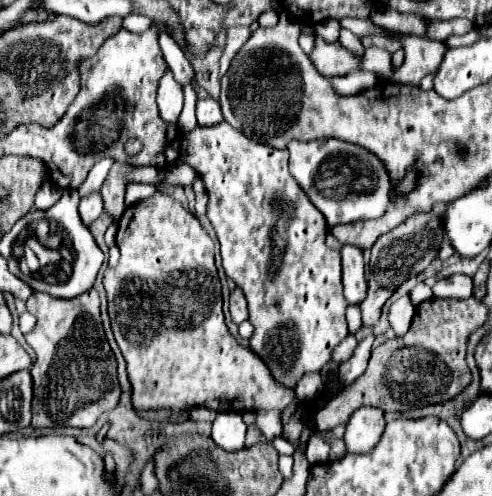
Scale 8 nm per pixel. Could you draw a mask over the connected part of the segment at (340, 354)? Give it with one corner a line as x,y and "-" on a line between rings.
348,335
348,339
346,339
344,343
340,343
340,345
334,349
334,355
332,355
332,359
334,359
334,361
338,361
338,363
344,363
344,361
348,361
348,359
352,357
352,353
354,353
356,345
358,345
356,337
354,337
354,335

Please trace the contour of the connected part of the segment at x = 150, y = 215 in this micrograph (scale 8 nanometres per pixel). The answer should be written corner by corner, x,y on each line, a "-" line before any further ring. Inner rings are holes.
156,191
152,197
130,205
120,219
116,235
120,261
114,269
104,273
104,287
108,293
108,315
116,343
126,359
126,371
132,385
132,405
142,411
158,409
186,409
206,407
210,411
283,411
295,398
295,392
276,383
268,367
250,347
242,347
228,331
222,313
222,289
214,265
214,243
190,211
174,197
-
156,303
162,303
156,315
-
148,325
160,327
148,339

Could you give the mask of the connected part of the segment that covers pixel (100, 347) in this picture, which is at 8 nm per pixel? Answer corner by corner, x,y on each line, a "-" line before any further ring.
96,289
74,299
58,299
36,291
26,305
38,319
36,327
26,335
28,345
36,351
36,361
30,369
34,379
30,427
92,427
120,397
116,359
102,329

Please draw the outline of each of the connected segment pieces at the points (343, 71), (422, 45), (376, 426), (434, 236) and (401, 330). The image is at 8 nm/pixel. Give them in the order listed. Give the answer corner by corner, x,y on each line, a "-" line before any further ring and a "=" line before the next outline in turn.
316,37
316,47
310,53
310,59
320,75
336,77
348,75
362,67
362,57
346,49
342,43
326,43
324,39
=
390,35
390,39
400,41
402,49
406,51
406,59
402,67
398,67
390,77
390,81
396,83
418,85
422,77
438,69
442,57
448,51
444,43
424,41
424,37
416,37
416,35
=
360,407
358,411
354,411
346,423
344,433
346,453
368,453
380,439
384,425
386,421
382,409
=
418,213
392,229
390,233
384,233
378,237
378,241
372,247
372,257
370,257
370,275
368,275
368,285
370,291
374,293
374,287
378,291
390,291
392,287
400,287
404,281
408,281
412,275
422,273
436,257
440,251
442,241
446,239
444,233
444,221
436,213
=
404,295
392,303
390,321
392,321
392,329
396,331
396,335
404,335
410,329
414,313
416,313
416,307
412,305
410,295

